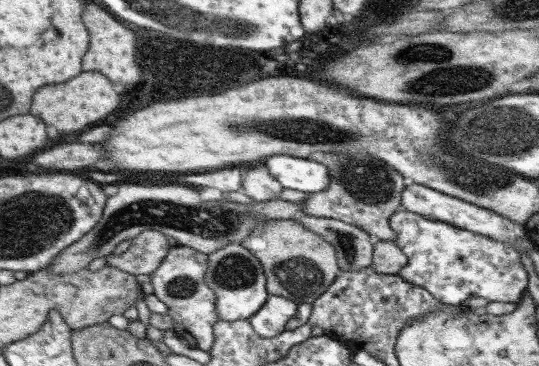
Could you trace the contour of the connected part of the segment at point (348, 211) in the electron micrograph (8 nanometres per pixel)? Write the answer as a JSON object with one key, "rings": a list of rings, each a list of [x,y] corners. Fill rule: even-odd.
{"rings":[[[315,152],[308,159],[324,165],[329,177],[325,189],[308,193],[305,201],[297,203],[304,215],[335,218],[362,229],[375,239],[394,241],[395,233],[391,231],[388,217],[400,209],[400,193],[404,186],[399,172],[365,152]]]}

